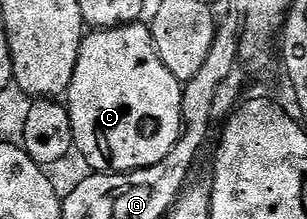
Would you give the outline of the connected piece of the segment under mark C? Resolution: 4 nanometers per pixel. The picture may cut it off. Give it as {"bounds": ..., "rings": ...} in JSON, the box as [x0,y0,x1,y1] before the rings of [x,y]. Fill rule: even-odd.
{"bounds":[66,24,182,173],"rings":[[[147,24],[120,25],[116,29],[98,29],[85,36],[78,51],[74,79],[66,94],[66,104],[72,124],[72,144],[75,152],[84,156],[89,170],[98,173],[129,173],[135,169],[154,167],[170,155],[170,147],[178,143],[182,119],[182,82],[170,75],[166,63],[156,50],[152,30]]]}

